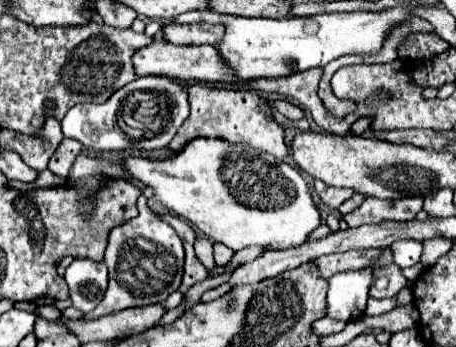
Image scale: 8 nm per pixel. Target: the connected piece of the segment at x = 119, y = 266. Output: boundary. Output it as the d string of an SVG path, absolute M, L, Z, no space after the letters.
M141 195L137 200L138 217L110 231L104 255L104 263L108 267L108 289L100 305L82 317L84 321L112 315L128 307L154 305L158 301L162 303L170 293L178 291L184 273L182 241L174 233L174 229L146 204L147 199Z

